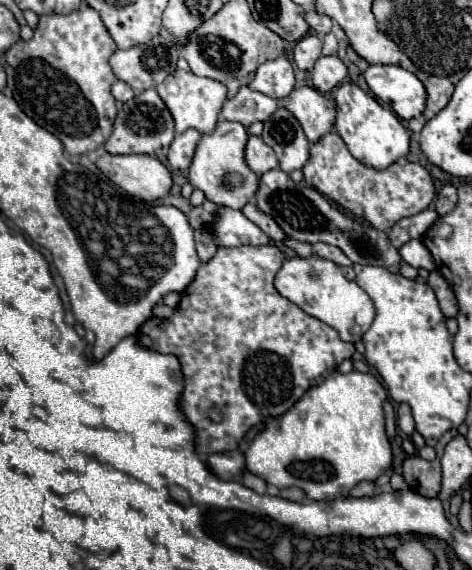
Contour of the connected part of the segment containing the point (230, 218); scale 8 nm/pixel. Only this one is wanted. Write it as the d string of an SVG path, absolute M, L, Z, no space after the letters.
M228 207L218 209L216 221L208 227L216 247L238 247L238 245L274 245L274 241L242 211Z

